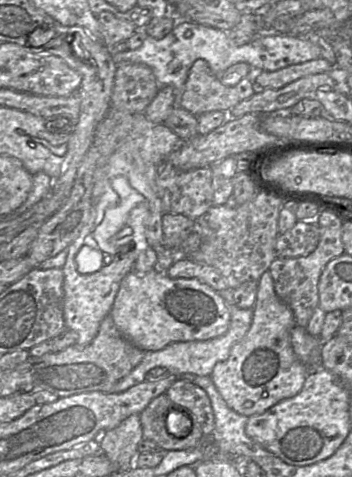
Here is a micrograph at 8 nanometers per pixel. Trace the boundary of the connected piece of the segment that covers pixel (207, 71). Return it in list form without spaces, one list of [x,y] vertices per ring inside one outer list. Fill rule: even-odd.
[[[198,59],[189,70],[179,106],[194,116],[213,111],[228,112],[257,90],[253,77],[245,77],[234,86],[223,85],[208,63]]]

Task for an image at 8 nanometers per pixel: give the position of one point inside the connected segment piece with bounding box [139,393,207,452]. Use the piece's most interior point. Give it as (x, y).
(153, 418)

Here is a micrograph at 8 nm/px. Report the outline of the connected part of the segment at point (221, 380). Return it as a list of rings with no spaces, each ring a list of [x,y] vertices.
[[[264,272],[258,280],[249,330],[232,346],[228,359],[218,362],[210,375],[221,397],[236,413],[246,417],[262,414],[301,391],[309,369],[298,359],[292,347],[291,331],[296,325],[292,310],[275,292],[270,272]]]

